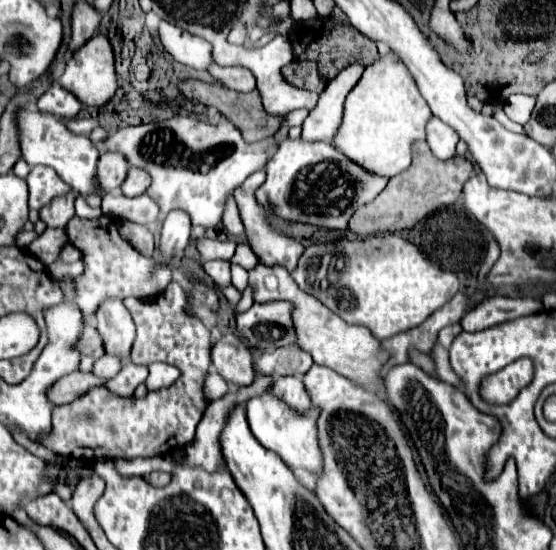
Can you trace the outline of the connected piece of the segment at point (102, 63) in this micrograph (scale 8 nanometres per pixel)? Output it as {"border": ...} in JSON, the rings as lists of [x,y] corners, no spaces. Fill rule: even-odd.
{"border":[[[96,33],[84,47],[80,47],[66,63],[66,69],[60,77],[60,85],[74,93],[82,103],[90,107],[100,107],[108,103],[108,99],[116,91],[116,73],[114,73],[114,55],[108,39]]]}

